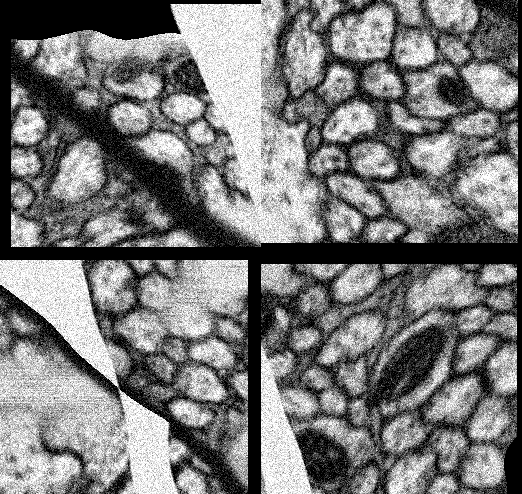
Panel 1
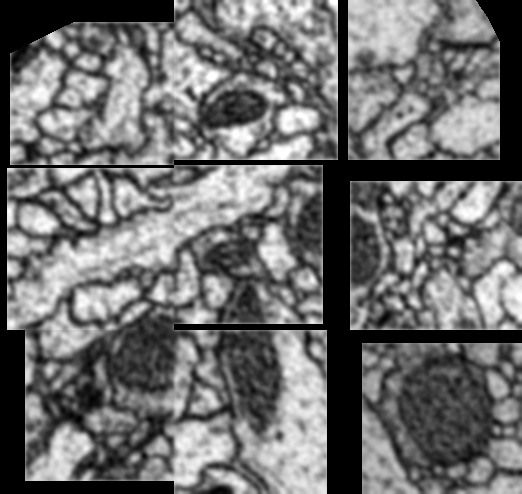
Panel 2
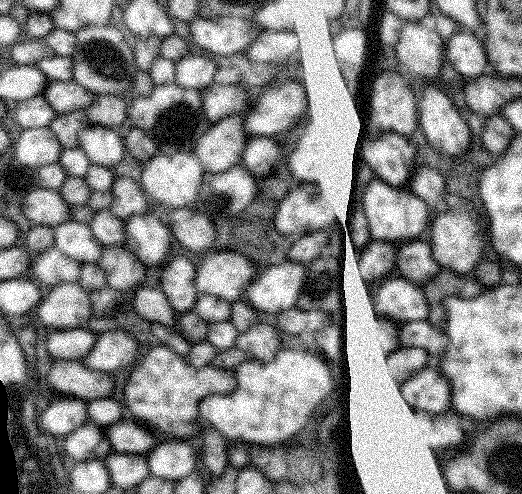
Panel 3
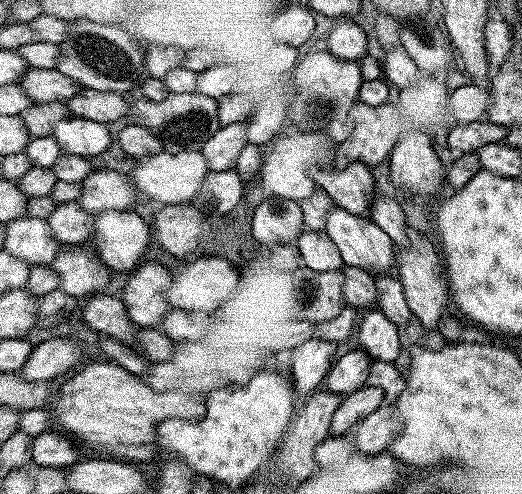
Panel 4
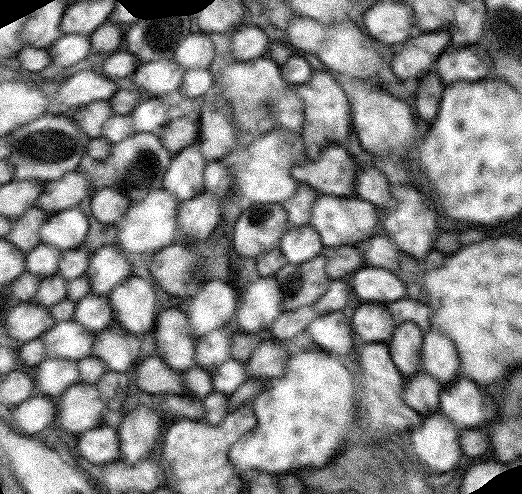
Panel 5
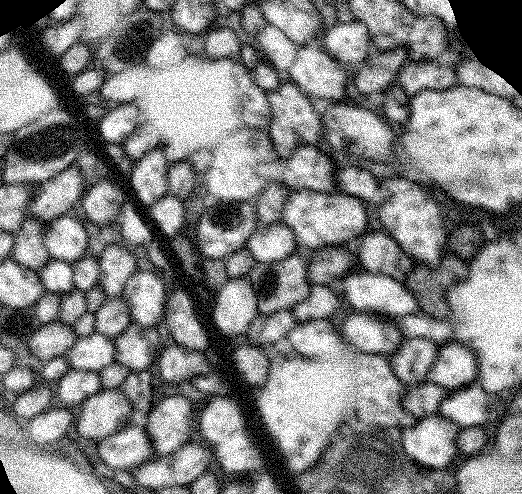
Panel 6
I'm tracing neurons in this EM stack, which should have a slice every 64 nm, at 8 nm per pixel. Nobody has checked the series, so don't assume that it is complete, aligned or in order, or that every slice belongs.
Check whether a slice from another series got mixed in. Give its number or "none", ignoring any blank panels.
2

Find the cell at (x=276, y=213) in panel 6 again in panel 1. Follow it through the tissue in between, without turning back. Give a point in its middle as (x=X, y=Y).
(x=408, y=1)

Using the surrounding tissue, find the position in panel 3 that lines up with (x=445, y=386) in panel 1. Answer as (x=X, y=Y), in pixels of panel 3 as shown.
(x=75, y=85)

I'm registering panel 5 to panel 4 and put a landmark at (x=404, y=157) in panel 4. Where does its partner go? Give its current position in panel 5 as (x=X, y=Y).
(x=364, y=115)

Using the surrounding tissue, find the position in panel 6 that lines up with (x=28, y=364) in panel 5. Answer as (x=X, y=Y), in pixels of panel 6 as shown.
(x=44, y=382)

